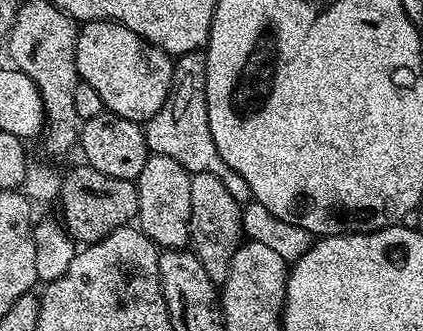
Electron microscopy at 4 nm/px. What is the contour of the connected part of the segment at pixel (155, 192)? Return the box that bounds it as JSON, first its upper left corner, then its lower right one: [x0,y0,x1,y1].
[135,153,191,248]

